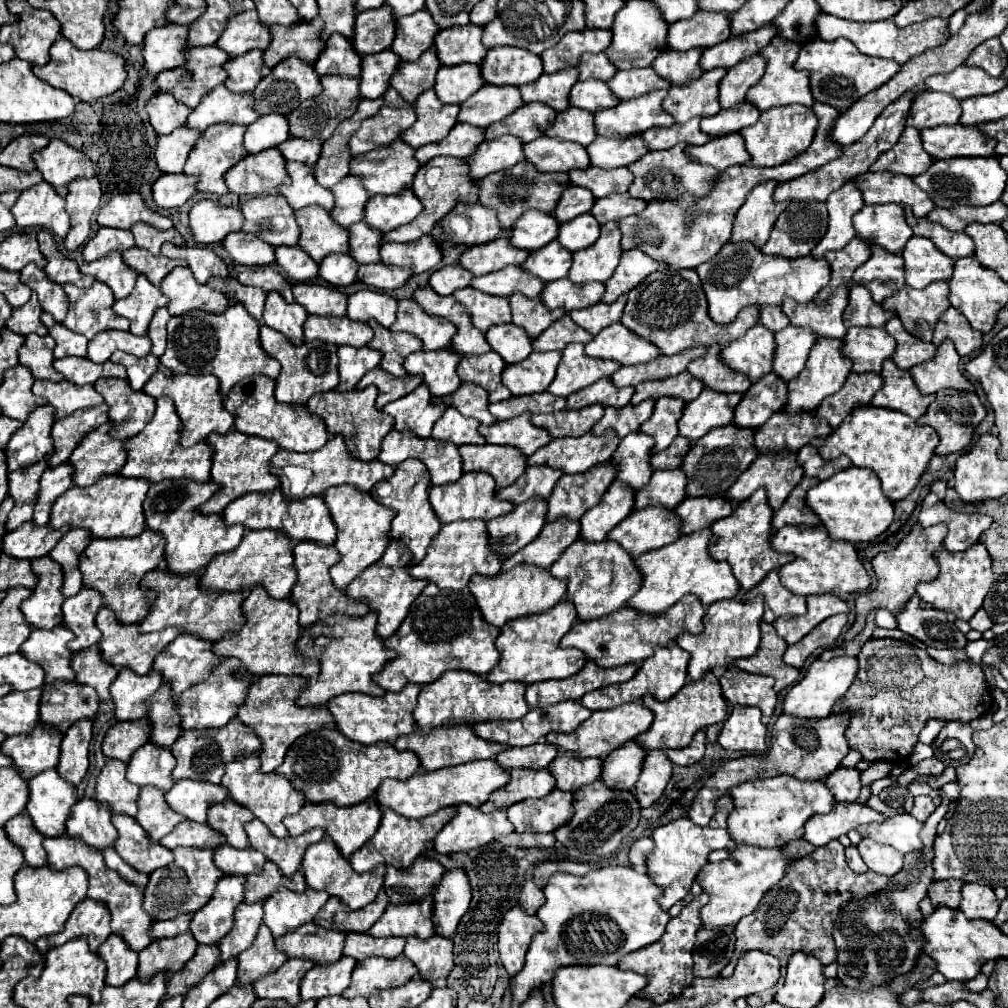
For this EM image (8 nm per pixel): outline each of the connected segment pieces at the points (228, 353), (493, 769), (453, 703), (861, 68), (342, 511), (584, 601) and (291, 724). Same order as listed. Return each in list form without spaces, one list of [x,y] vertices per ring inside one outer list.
[[[233,303],[223,313],[189,311],[179,317],[171,317],[167,323],[167,349],[161,355],[161,363],[173,371],[197,371],[211,373],[221,381],[221,395],[227,395],[237,381],[243,377],[261,373],[277,377],[281,367],[269,357],[259,345],[259,323],[253,319],[243,305]]]
[[[487,759],[487,761],[473,761],[447,769],[437,769],[435,773],[423,773],[421,769],[415,773],[415,777],[411,777],[411,781],[383,781],[383,785],[377,789],[377,801],[381,807],[389,807],[403,817],[421,819],[451,805],[469,803],[473,807],[479,807],[489,799],[493,791],[503,789],[507,783],[509,783],[509,771],[503,769],[497,761]]]
[[[447,671],[443,677],[431,685],[425,685],[419,693],[419,703],[415,707],[415,721],[421,731],[431,731],[439,725],[457,725],[461,721],[475,723],[487,719],[519,719],[529,711],[529,705],[523,697],[527,685],[519,685],[519,681],[491,685],[483,677],[475,677],[475,673],[463,671]]]
[[[817,39],[817,41],[805,43],[795,67],[809,71],[811,91],[813,91],[815,101],[833,105],[841,111],[849,109],[855,101],[865,97],[869,91],[875,91],[881,85],[885,85],[901,69],[901,65],[895,61],[873,59],[873,57],[859,53],[859,49],[847,39],[835,39],[835,41]]]
[[[337,485],[327,489],[325,503],[331,509],[333,521],[339,529],[335,547],[341,553],[341,561],[331,567],[331,579],[339,589],[345,589],[363,569],[373,565],[379,557],[383,557],[389,541],[387,541],[387,529],[391,529],[391,509],[385,505],[379,505],[369,493],[359,493],[359,489],[351,489],[351,485]]]
[[[577,539],[573,545],[569,545],[559,561],[555,561],[549,569],[557,579],[567,579],[567,595],[565,599],[575,603],[579,621],[589,621],[595,617],[603,617],[621,605],[625,605],[643,583],[643,577],[639,577],[639,569],[635,569],[635,561],[619,549],[613,541],[599,541],[599,545]]]
[[[271,675],[259,677],[247,691],[245,705],[239,707],[237,717],[249,725],[261,737],[261,773],[275,771],[291,747],[291,743],[319,727],[335,727],[331,711],[325,705],[319,707],[299,707],[295,705],[301,689],[307,685],[305,677],[285,677],[285,675]]]

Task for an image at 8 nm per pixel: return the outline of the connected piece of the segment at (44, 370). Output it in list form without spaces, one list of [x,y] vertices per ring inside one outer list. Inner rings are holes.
[[[27,335],[27,341],[19,349],[19,363],[27,365],[35,379],[63,381],[65,377],[53,367],[53,347],[55,341],[51,335]]]

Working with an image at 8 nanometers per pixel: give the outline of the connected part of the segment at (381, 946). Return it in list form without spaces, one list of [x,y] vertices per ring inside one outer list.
[[[347,933],[343,955],[351,955],[357,961],[365,957],[399,957],[403,953],[405,939],[403,937],[387,937],[375,939],[369,933]]]

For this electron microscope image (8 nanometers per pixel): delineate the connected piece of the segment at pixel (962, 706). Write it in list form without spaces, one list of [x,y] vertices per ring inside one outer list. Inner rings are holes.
[[[871,639],[857,655],[859,671],[855,683],[835,705],[833,713],[849,713],[851,723],[845,731],[851,749],[861,751],[863,759],[903,763],[919,743],[919,731],[929,719],[969,723],[987,715],[993,697],[981,669],[957,669],[931,657],[877,657],[877,649],[885,649],[889,639]],[[877,753],[877,755],[873,755]]]

